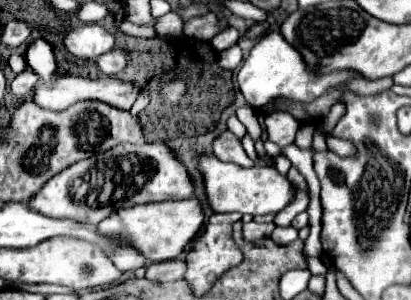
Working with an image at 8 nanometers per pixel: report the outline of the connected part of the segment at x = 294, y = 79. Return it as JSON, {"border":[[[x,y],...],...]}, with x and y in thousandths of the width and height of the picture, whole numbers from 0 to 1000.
{"border":[[[657,103],[623,137],[618,163],[608,170],[608,190],[594,203],[589,230],[579,237],[579,283],[584,283],[584,303],[608,357],[633,363],[652,337],[633,370],[642,383],[657,383],[657,377],[676,370],[672,337],[657,337],[657,330],[691,323],[691,330],[715,330],[730,343],[759,343],[793,297],[803,297],[852,257],[871,257],[871,250],[861,250],[852,237],[818,237],[818,243],[798,243],[788,257],[754,243],[735,183],[725,183],[725,170],[710,163],[706,143],[696,143],[676,103]]]}

